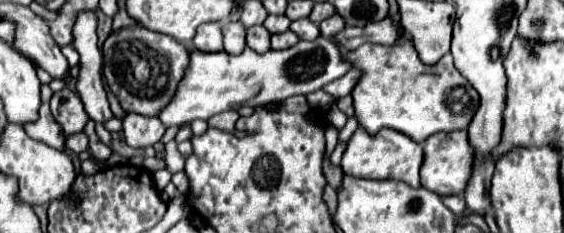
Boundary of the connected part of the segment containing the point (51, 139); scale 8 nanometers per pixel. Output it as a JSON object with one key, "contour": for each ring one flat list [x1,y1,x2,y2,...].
{"contour":[[48,104,40,106,40,118,32,124,32,126,24,126,24,130,28,132,30,138,40,140,56,150,64,150,66,148,66,138,64,132,60,130,58,122,52,118]]}

